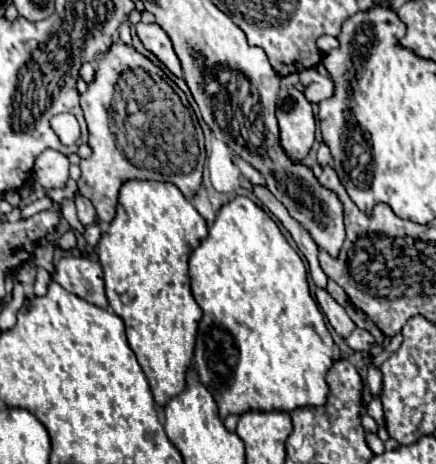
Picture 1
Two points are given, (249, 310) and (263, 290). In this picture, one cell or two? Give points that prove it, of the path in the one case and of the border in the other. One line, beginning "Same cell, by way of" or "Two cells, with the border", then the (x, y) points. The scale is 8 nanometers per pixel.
Same cell, by way of (244, 303)

